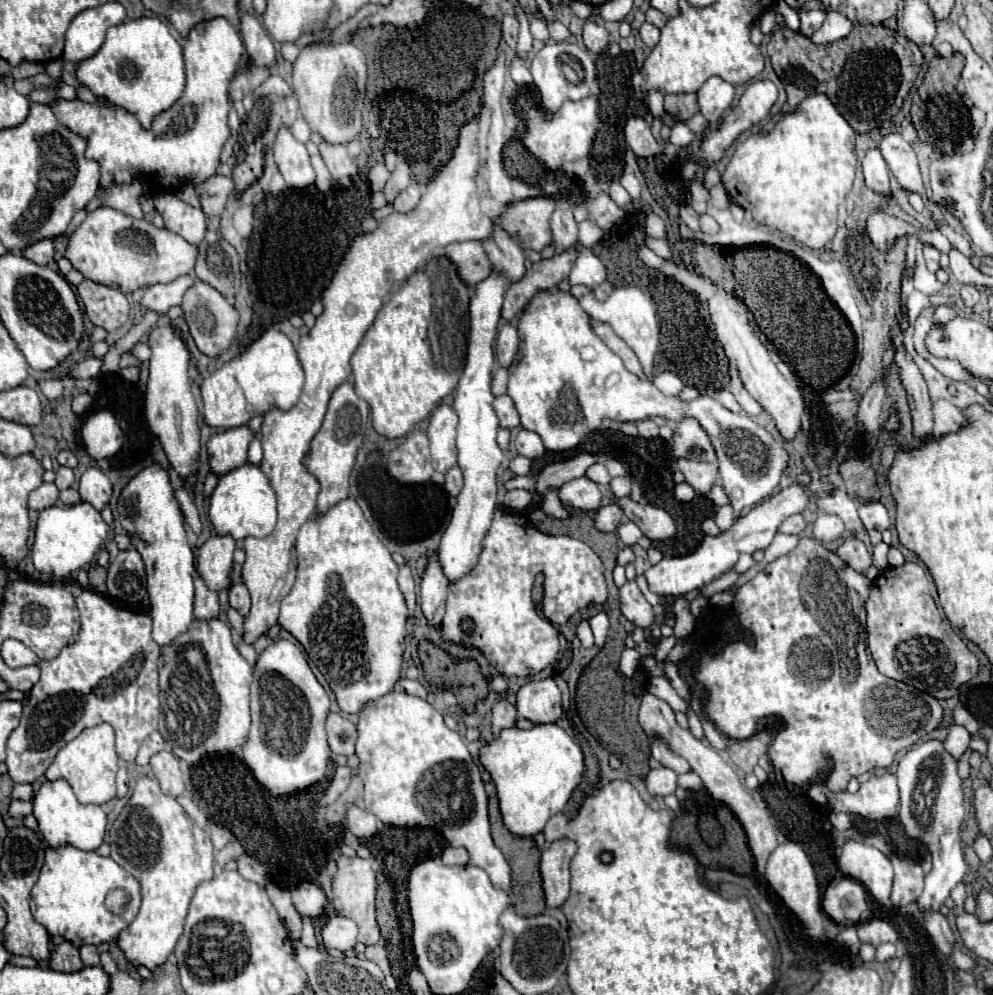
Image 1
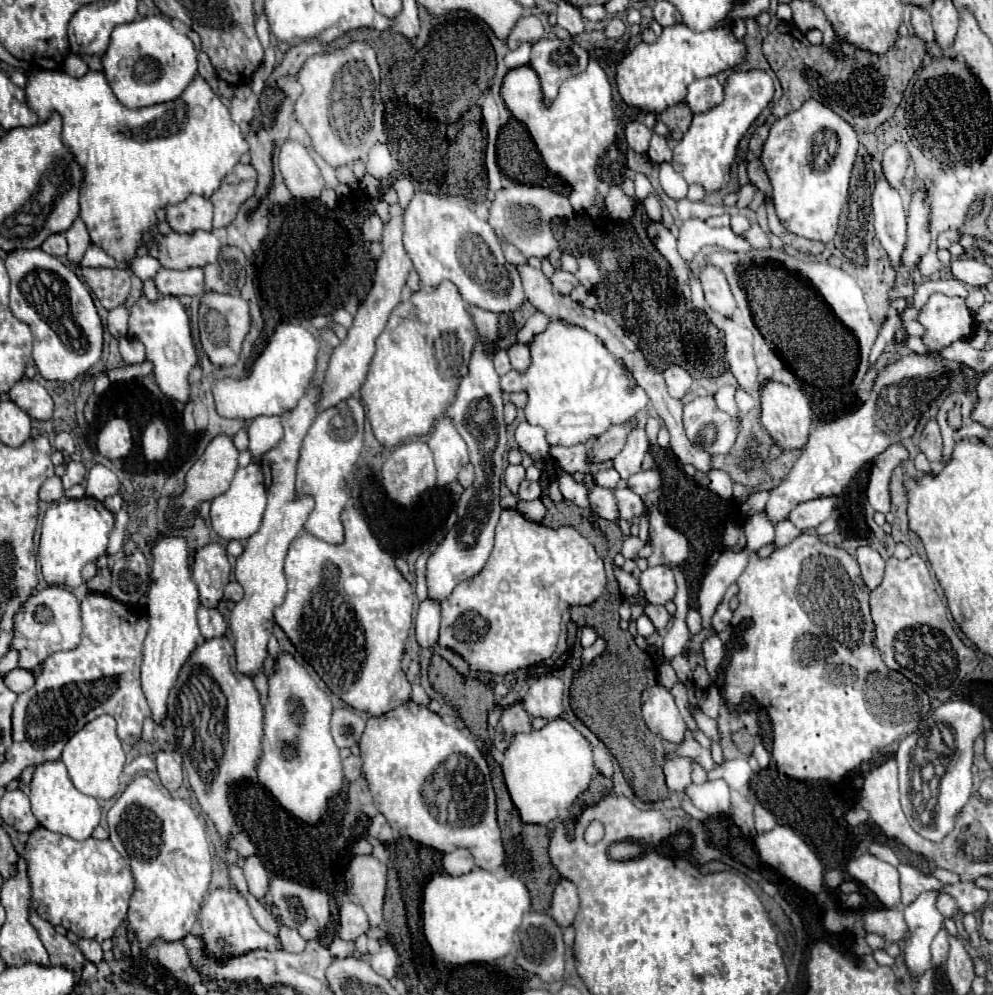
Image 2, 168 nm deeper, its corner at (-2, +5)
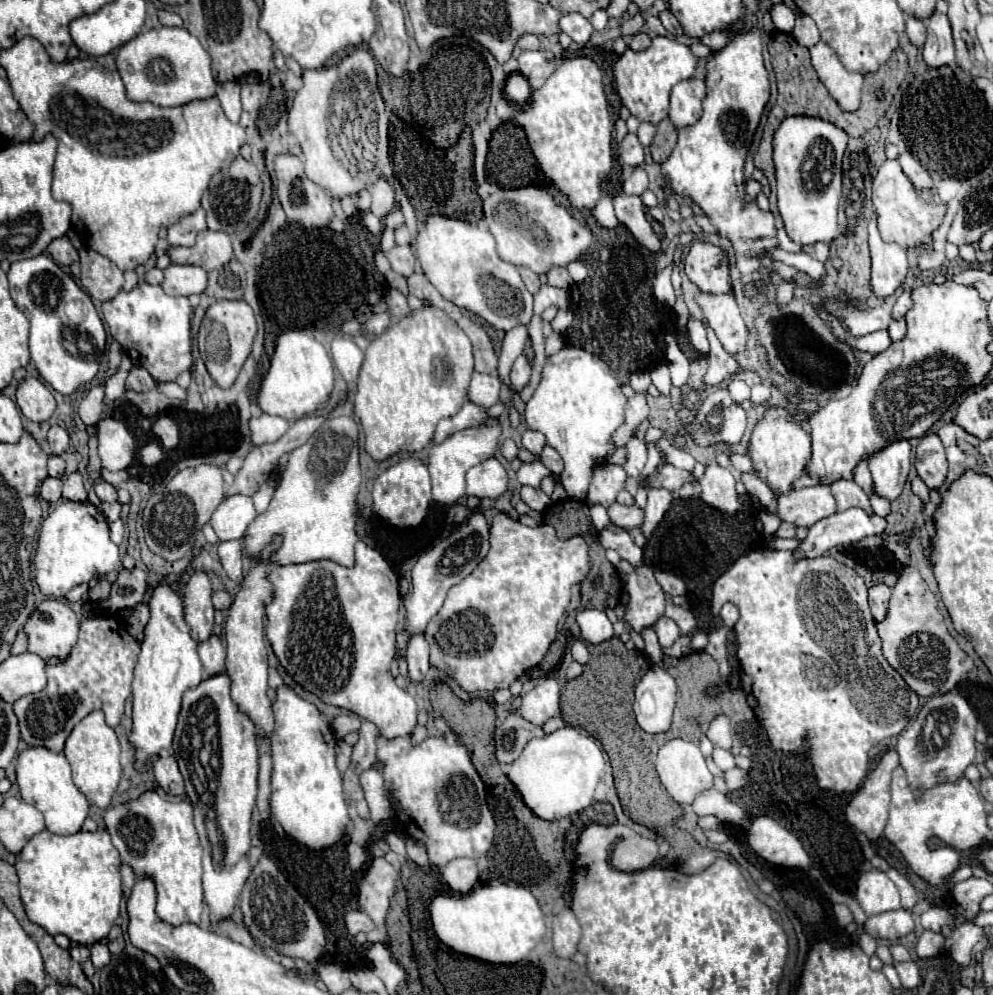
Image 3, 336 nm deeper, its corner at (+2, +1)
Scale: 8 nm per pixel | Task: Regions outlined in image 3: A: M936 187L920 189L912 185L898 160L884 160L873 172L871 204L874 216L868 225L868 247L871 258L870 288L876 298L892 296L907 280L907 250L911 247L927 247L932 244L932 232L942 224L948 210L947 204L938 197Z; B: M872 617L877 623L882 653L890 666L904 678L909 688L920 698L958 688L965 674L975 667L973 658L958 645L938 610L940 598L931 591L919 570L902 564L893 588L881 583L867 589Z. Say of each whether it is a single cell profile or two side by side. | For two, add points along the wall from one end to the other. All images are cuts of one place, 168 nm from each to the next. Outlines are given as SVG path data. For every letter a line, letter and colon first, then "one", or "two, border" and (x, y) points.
A: two, border (874, 216), (881, 239), (887, 242), (898, 243), (906, 251)
B: two, border (892, 588), (887, 613), (877, 623)

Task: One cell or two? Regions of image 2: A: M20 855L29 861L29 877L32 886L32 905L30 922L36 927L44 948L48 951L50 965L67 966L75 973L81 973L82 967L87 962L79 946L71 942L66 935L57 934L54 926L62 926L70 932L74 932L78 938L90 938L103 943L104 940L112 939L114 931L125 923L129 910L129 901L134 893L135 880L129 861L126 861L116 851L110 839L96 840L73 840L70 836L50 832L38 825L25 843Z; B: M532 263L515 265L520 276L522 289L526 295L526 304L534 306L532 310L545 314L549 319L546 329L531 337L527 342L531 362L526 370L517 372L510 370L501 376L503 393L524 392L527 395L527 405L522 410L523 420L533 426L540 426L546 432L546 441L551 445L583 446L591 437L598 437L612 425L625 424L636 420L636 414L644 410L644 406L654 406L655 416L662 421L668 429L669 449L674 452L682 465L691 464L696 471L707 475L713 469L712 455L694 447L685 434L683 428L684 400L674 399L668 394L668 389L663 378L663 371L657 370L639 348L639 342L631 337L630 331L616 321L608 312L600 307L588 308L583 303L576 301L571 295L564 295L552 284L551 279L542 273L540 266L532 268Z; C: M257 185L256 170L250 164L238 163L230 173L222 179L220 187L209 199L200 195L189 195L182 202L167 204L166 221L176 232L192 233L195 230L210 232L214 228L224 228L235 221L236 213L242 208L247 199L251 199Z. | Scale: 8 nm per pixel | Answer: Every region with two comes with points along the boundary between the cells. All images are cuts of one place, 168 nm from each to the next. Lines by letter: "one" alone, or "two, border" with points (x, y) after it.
A: two, border (31, 909), (42, 917), (53, 927)
B: two, border (549, 319), (562, 319), (593, 333), (644, 391), (650, 405)
C: two, border (209, 198), (212, 204), (213, 226)

